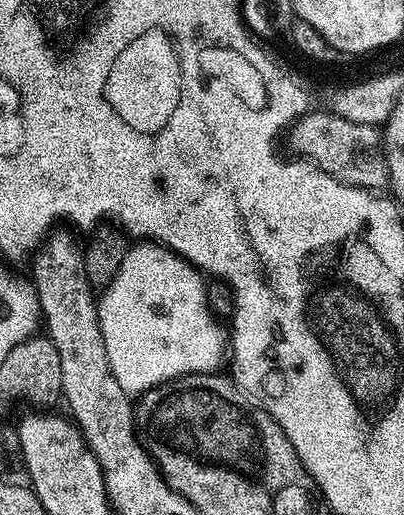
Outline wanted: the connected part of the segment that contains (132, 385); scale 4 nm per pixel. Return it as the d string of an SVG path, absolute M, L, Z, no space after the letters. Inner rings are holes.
M163 245L134 246L127 249L114 282L103 289L98 300L102 338L106 342L110 370L114 378L118 378L118 386L122 386L122 390L129 394L143 394L179 376L193 376L199 372L215 373L219 369L216 367L220 359L226 356L226 332L214 324L210 316L205 277L187 260L181 259Z

